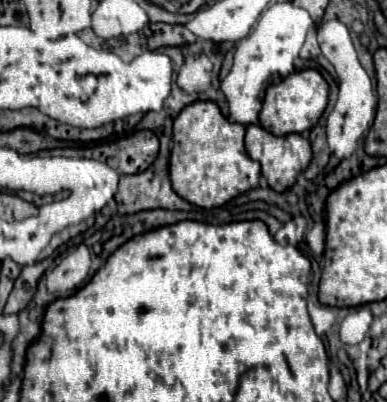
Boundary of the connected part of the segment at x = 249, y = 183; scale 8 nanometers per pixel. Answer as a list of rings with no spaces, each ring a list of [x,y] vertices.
[[[196,100],[174,120],[174,146],[170,154],[172,188],[184,200],[200,208],[218,208],[252,190],[260,180],[260,164],[244,148],[244,124],[228,122],[216,102]]]

